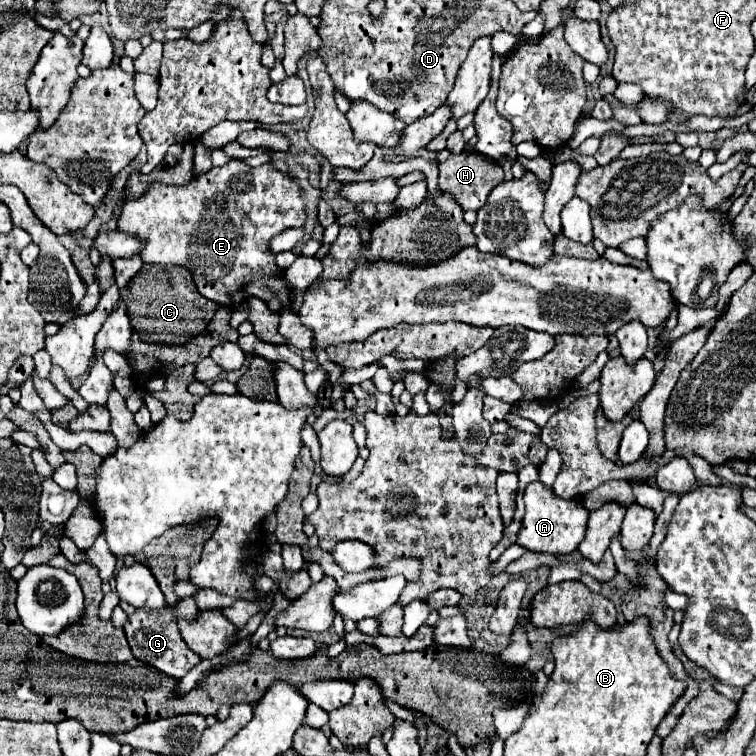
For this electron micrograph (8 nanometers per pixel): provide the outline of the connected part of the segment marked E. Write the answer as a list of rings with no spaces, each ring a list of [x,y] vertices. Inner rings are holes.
[[[229,160],[221,168],[211,168],[199,178],[193,176],[191,182],[183,186],[167,186],[153,182],[153,186],[135,200],[125,202],[119,216],[119,230],[131,234],[143,242],[141,258],[147,264],[175,264],[191,270],[199,294],[221,304],[235,306],[241,304],[247,296],[255,294],[267,300],[269,308],[281,314],[279,334],[293,344],[295,348],[307,350],[311,346],[311,330],[303,326],[297,314],[291,310],[291,286],[285,282],[283,270],[275,266],[273,256],[269,254],[269,240],[273,234],[285,228],[299,228],[305,220],[305,204],[301,198],[301,188],[290,173],[277,170],[273,164],[263,164],[258,168],[247,166],[243,160]]]

